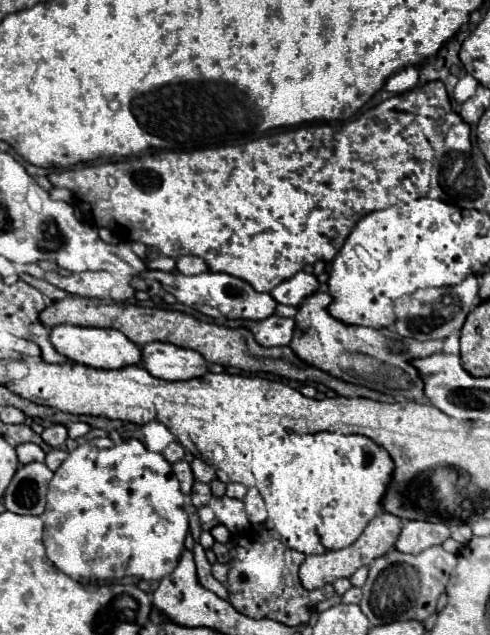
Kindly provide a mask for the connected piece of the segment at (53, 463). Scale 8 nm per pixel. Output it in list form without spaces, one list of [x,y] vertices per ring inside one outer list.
[[[52,449],[52,451],[46,455],[46,461],[44,461],[44,463],[46,463],[48,469],[56,471],[66,457],[68,457],[68,451],[64,451],[64,449]]]

